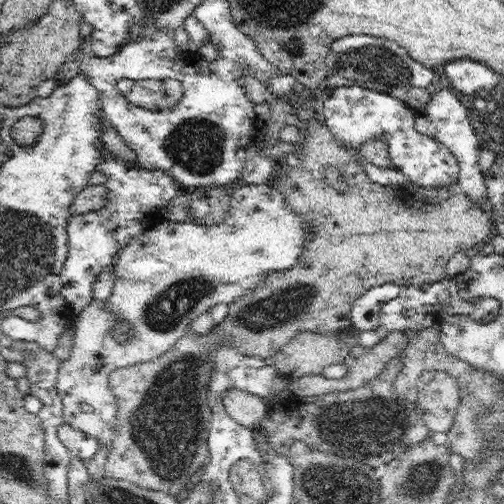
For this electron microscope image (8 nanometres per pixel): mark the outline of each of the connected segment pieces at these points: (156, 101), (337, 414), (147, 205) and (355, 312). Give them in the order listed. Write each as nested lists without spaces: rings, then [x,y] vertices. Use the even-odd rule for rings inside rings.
[[[122,79],[118,90],[133,105],[150,110],[174,107],[183,95],[183,86],[173,79]]]
[[[397,357],[382,364],[377,378],[358,388],[310,398],[285,396],[274,403],[267,403],[267,414],[258,424],[268,433],[271,448],[287,456],[291,445],[302,441],[312,450],[354,457],[375,469],[386,466],[399,454],[429,439],[432,434],[422,420],[422,411],[417,403],[394,394],[393,384],[403,370],[402,362]]]
[[[105,153],[96,169],[108,177],[105,182],[109,190],[108,202],[101,209],[68,216],[66,226],[68,256],[60,278],[63,282],[63,298],[76,316],[93,302],[92,285],[96,278],[102,272],[112,272],[115,260],[128,242],[162,223],[164,205],[181,194],[173,176],[162,169],[148,171],[135,161],[127,162],[112,154]]]
[[[386,283],[382,286],[372,286],[361,295],[351,309],[351,323],[358,331],[377,331],[379,328],[379,311],[384,304],[400,295],[401,286],[396,283]]]

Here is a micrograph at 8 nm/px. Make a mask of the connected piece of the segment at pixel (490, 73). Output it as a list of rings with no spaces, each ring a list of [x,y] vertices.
[[[454,59],[443,66],[446,76],[451,82],[451,89],[461,94],[474,95],[478,90],[486,90],[498,86],[496,71],[488,65],[472,59]]]

